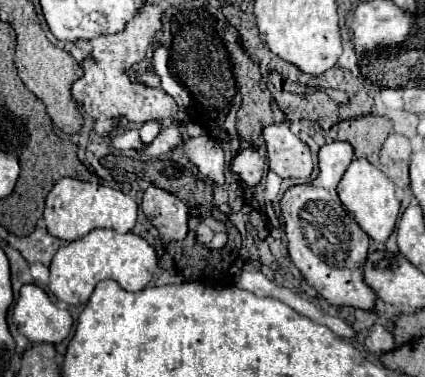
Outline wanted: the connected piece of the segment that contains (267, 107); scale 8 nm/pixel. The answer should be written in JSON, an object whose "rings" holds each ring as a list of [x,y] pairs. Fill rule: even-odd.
{"rings":[[[233,57],[233,73],[243,95],[241,109],[237,113],[237,133],[259,149],[263,145],[261,129],[286,120],[285,114],[278,108],[270,91],[265,91],[267,87],[261,81],[261,71],[253,61],[249,61],[249,57]]]}

